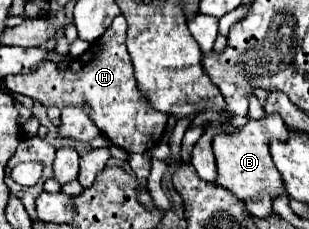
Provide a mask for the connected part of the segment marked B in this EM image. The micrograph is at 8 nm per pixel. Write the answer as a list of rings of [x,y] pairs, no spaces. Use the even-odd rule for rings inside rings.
[[[264,116],[262,120],[250,120],[246,126],[238,128],[234,134],[220,134],[214,140],[214,156],[216,156],[216,182],[228,190],[232,190],[234,196],[240,200],[256,200],[262,194],[268,194],[272,200],[280,194],[286,194],[280,172],[272,164],[270,158],[270,142],[272,140],[288,140],[288,128],[280,116]]]

